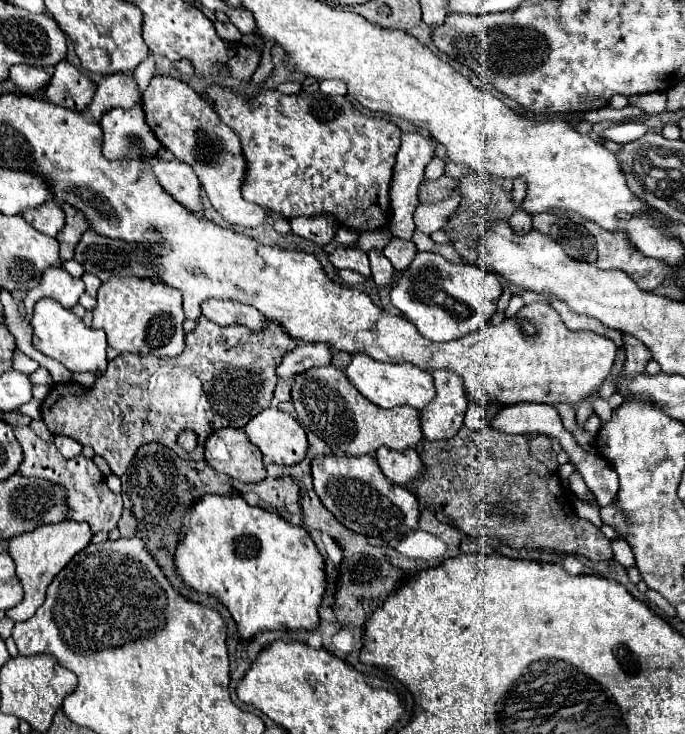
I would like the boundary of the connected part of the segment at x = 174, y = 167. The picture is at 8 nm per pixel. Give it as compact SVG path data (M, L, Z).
M147 157L145 161L153 163L153 173L161 187L185 209L189 209L195 215L203 215L203 203L201 203L201 183L197 175L179 161L159 161L155 157Z

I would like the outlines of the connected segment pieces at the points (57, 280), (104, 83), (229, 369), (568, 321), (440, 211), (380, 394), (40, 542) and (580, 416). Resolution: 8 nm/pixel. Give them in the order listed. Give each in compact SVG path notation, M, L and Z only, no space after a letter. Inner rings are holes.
M51 267L51 271L45 271L41 285L35 287L35 291L25 293L25 317L31 319L33 303L43 297L53 297L63 307L71 309L83 293L85 293L85 283L81 279L71 277L63 267Z
M115 73L97 83L97 93L89 105L89 113L95 121L99 121L99 115L113 107L131 109L143 103L143 93L139 91L139 85L135 77L129 73Z
M205 317L197 319L197 327L187 333L185 349L177 357L155 357L155 355L131 355L121 353L113 361L109 361L107 371L93 387L83 387L79 383L57 383L51 387L47 401L41 405L43 421L53 435L67 435L77 439L81 445L93 447L97 455L101 455L111 471L121 477L133 461L135 451L145 443L161 443L173 449L179 457L201 461L205 439L223 427L243 429L249 419L253 419L263 409L271 407L273 391L277 387L277 367L281 359L297 347L299 341L293 339L279 323L267 319L263 331L251 331L241 325L221 327L211 323ZM189 429L197 435L197 447L193 451L185 451L177 439Z
M549 299L549 303L555 307L555 311L561 315L563 323L565 323L571 331L593 331L593 333L599 333L599 335L603 335L603 337L607 337L607 339L613 339L619 349L623 347L623 333L621 333L621 331L605 327L603 323L595 321L595 317L573 313L561 299Z
M455 191L447 201L439 201L439 203L429 203L429 205L419 205L413 213L413 221L415 221L415 229L431 235L433 231L439 231L445 221L449 219L449 215L457 209L461 201L459 191Z
M355 353L353 361L345 369L349 381L363 393L371 403L391 409L397 405L409 405L417 411L423 411L433 399L435 399L435 383L433 375L415 367L415 365L393 365L393 363L381 363L365 353Z
M65 519L61 523L55 525L39 525L37 529L23 533L21 537L15 537L9 541L9 553L17 565L17 577L23 585L25 597L19 605L11 607L9 611L5 611L5 617L17 621L27 621L41 605L45 599L45 591L47 585L51 583L53 575L59 573L75 553L79 553L81 549L85 549L93 539L93 531L87 523L77 523L73 519Z
M580 402L576 409L576 422L581 429L584 429L584 424L587 419L594 413L593 408L588 402Z

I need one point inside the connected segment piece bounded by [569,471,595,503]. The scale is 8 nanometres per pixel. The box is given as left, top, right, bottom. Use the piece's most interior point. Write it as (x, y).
(576, 483)

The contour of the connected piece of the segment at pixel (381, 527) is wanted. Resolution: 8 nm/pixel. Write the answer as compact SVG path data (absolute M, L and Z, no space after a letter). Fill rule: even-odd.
M321 455L311 461L313 487L327 511L355 533L379 537L385 541L403 537L417 527L419 507L413 493L405 487L391 485L373 455L335 457Z

